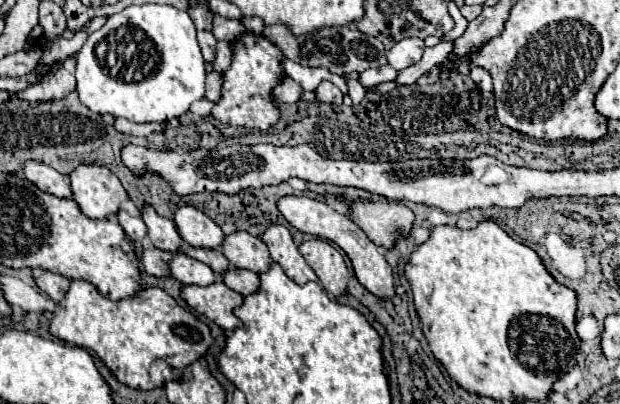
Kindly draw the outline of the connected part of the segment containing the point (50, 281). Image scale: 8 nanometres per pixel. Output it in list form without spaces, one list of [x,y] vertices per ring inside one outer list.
[[[42,272],[42,276],[36,276],[36,286],[46,292],[54,302],[60,302],[70,286],[70,280],[54,272]]]

